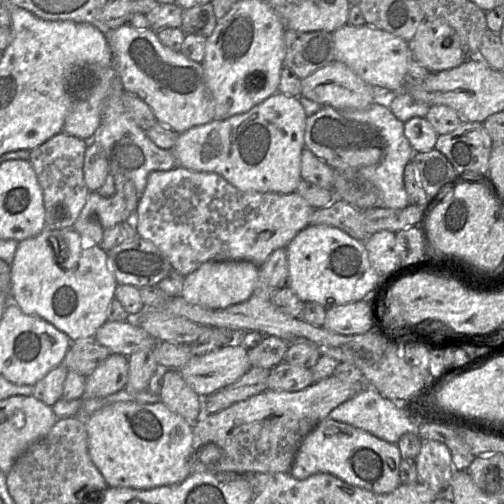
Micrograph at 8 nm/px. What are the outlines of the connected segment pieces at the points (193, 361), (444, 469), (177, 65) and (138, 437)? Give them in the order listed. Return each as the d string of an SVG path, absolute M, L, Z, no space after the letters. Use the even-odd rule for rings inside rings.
M240 342L193 356L178 370L184 381L200 397L234 383L250 368L246 349Z
M428 440L421 442L419 454L414 459L418 482L429 488L437 488L448 481L457 469L453 465L449 449L442 443Z
M123 24L105 35L112 52L112 65L124 90L145 101L157 122L182 133L213 120L214 102L207 88L201 63L163 45L157 32L150 28L137 29Z
M161 401L148 404L115 402L93 413L85 421L85 426L90 458L109 487L152 489L179 484L190 474L188 458L193 442L193 424L172 412Z

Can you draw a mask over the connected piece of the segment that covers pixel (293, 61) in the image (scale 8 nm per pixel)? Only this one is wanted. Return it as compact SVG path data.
M285 30L285 57L283 67L291 69L294 74L303 79L316 70L335 60L335 49L332 33L324 31L296 32Z

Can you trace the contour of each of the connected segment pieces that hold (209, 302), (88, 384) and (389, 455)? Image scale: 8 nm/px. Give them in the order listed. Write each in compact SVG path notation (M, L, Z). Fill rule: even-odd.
M247 260L207 261L184 277L180 296L191 304L226 308L247 300L259 277L259 266Z
M111 353L85 378L86 398L101 398L122 390L128 381L129 362L122 354Z
M326 418L301 442L290 474L298 480L303 480L316 473L329 473L350 485L376 494L387 494L401 484L401 460L397 444L381 440L349 424Z

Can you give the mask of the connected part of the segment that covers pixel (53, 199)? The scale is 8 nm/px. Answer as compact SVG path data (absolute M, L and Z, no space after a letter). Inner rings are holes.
M60 132L30 152L29 161L43 192L45 228L73 228L84 207L90 192L85 184L83 171L86 147L87 141Z

